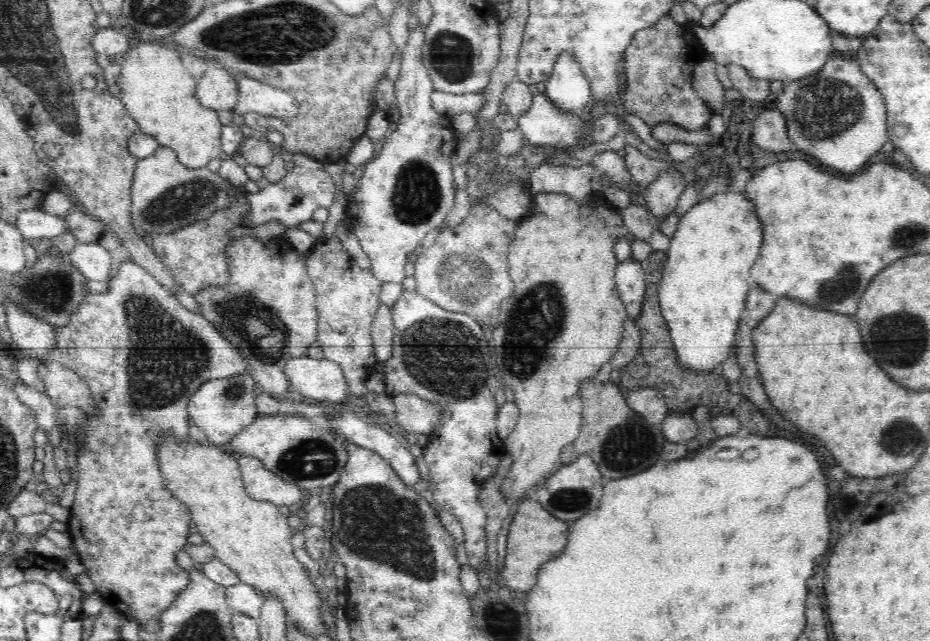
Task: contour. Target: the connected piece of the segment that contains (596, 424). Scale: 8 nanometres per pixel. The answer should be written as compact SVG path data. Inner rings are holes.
M596 378L587 379L582 382L579 398L583 404L581 431L561 457L562 465L573 464L583 455L590 456L601 475L610 481L644 472L661 460L660 454L666 442L662 430L630 409L618 386L612 382L602 384Z

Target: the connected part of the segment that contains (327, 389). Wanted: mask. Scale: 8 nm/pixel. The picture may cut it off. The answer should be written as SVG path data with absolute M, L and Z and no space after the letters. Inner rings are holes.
M304 355L290 359L285 364L285 375L289 379L292 390L317 401L342 402L349 392L342 367L326 358L314 359Z

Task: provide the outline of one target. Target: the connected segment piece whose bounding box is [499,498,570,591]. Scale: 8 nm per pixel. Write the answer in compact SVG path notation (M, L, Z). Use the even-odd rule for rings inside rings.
M526 498L515 504L517 511L507 536L507 553L503 567L499 570L503 584L512 590L529 591L536 582L538 569L555 556L558 556L567 545L570 534L569 525L550 515L535 500Z

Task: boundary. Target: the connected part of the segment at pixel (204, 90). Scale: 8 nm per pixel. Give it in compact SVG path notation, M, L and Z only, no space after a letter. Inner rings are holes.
M212 64L197 79L195 97L204 108L232 111L238 100L236 74Z

